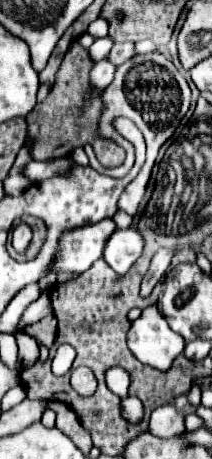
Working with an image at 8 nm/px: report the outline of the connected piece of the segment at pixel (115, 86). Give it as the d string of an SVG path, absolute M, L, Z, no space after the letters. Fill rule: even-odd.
M159 51L155 53L145 53L145 55L135 55L133 59L125 61L123 65L117 67L117 73L115 73L115 79L113 83L105 89L105 95L103 95L103 101L105 101L105 113L101 115L101 135L103 137L109 137L113 141L117 141L125 151L127 151L127 159L123 161L123 165L119 169L107 169L103 167L91 145L85 145L85 153L91 161L91 167L97 169L99 173L107 173L107 175L115 175L115 177L121 177L127 173L127 167L129 167L129 143L115 131L113 127L113 121L117 117L127 117L131 119L133 123L137 123L139 131L143 131L143 137L147 141L147 161L143 165L143 169L139 171L137 179L133 183L127 185L125 193L121 195L121 201L119 201L119 209L129 213L129 215L137 215L143 205L145 205L145 191L147 191L147 185L149 185L149 177L151 177L151 171L153 171L153 165L157 161L157 153L161 149L161 145L173 137L181 117L187 113L187 109L191 107L191 87L187 83L187 79L179 73L179 69L175 69L175 65Z

